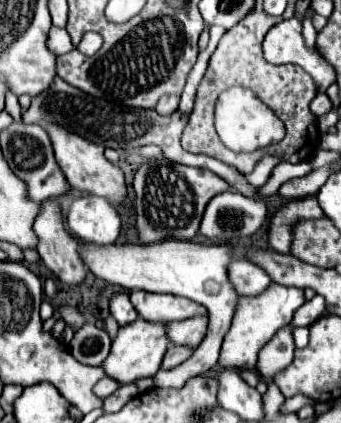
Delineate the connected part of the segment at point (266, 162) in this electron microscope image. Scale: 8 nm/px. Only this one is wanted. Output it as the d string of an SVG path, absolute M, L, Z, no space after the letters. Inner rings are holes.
M262 157L260 161L258 161L258 165L254 167L254 171L250 173L250 175L246 175L246 179L254 185L254 187L262 187L262 185L266 185L268 183L268 179L270 179L270 175L272 175L272 171L274 171L274 165L278 163L282 163L284 159L276 159L276 157Z

